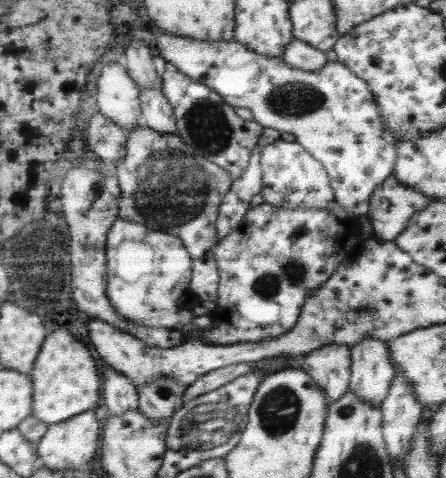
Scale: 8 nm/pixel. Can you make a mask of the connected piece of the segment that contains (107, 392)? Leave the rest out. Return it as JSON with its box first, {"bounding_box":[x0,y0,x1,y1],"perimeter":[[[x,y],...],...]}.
{"bounding_box":[100,366,138,414],"perimeter":[[[107,366],[100,403],[107,405],[107,414],[123,414],[138,407],[137,388],[133,386],[133,382],[129,382],[123,372]]]}

